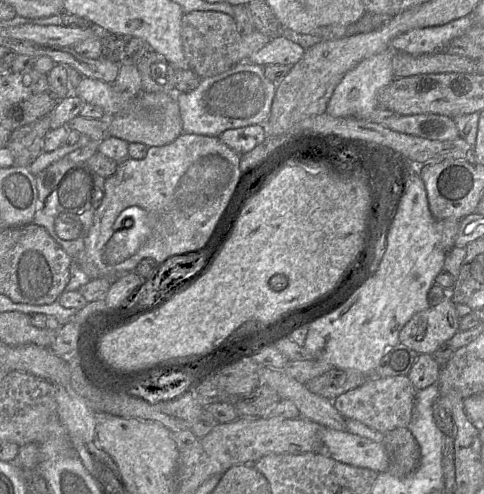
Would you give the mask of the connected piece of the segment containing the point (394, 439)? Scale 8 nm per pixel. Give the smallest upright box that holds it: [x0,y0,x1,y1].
[383,427,420,477]

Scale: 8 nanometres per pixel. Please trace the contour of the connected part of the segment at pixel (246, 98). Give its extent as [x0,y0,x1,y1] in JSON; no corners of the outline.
[176,62,276,137]

